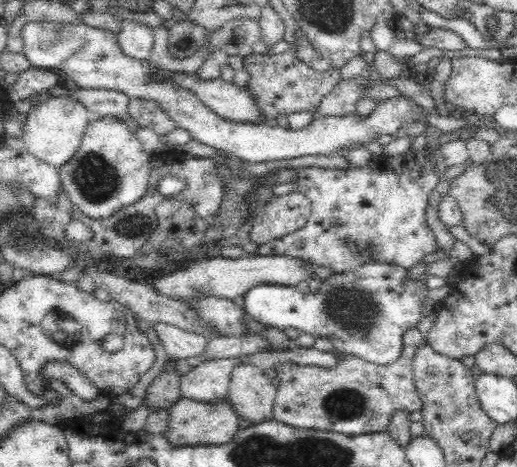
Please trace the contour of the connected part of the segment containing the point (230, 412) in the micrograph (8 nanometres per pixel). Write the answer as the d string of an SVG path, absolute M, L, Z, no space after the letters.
M181 397L170 407L165 436L173 445L223 445L229 443L237 431L239 414L227 397L211 403Z

